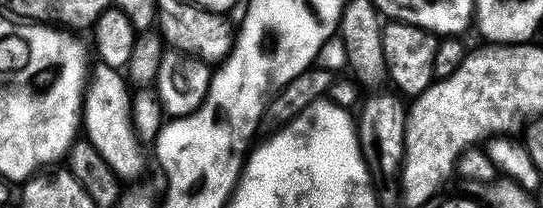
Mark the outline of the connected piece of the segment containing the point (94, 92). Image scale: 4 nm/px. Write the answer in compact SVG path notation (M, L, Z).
M102 64L96 67L90 75L85 95L85 138L95 145L97 152L101 152L119 179L124 183L131 182L141 177L147 166L147 158L143 155L145 146L135 131L135 119L131 112L133 94L127 91L128 79L120 71Z

